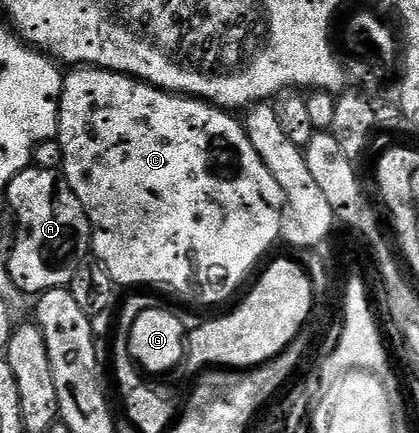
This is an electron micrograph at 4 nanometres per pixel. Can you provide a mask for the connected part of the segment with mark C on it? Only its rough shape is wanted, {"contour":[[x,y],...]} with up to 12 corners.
{"contour":[[64,74],[62,173],[117,287],[226,301],[284,193],[243,125]]}

